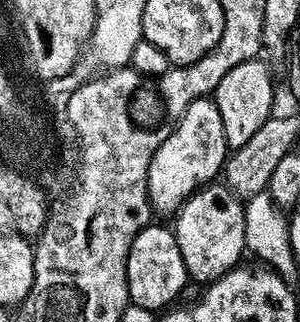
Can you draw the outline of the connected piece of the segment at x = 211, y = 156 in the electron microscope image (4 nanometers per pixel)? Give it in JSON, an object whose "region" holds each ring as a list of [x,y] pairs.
{"region":[[[213,97],[192,100],[188,112],[178,122],[178,127],[160,144],[152,164],[148,168],[148,196],[155,215],[173,216],[186,203],[186,199],[200,186],[205,186],[223,173],[228,157],[224,140],[224,123],[220,120],[220,108]]]}

